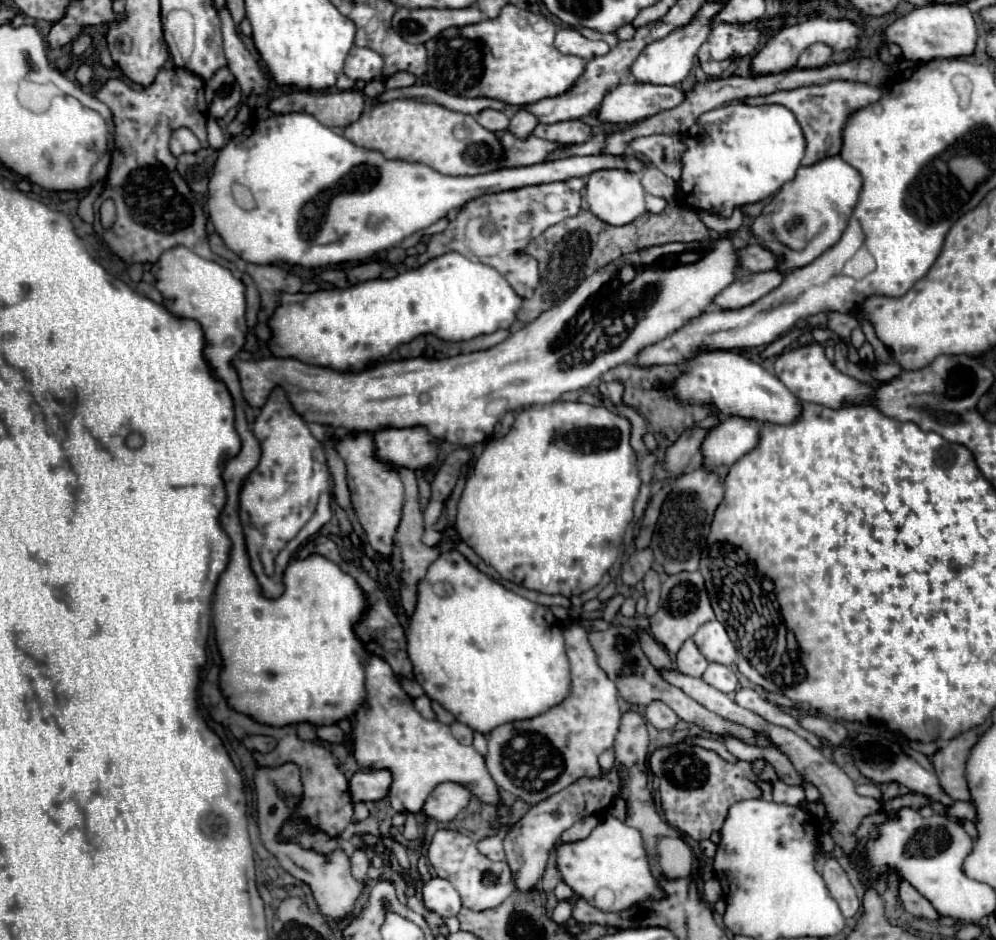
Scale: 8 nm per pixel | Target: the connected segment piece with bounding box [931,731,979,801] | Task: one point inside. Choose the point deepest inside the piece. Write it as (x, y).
(949, 762)

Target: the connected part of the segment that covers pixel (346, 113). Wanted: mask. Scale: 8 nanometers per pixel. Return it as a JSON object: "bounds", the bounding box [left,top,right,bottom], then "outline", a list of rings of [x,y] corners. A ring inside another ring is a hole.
{"bounds":[269,91,363,127],"outline":[[[295,91],[281,95],[269,103],[273,113],[295,113],[303,111],[317,117],[327,127],[347,127],[357,121],[363,113],[363,93],[359,91],[337,91],[337,93],[309,93]]]}

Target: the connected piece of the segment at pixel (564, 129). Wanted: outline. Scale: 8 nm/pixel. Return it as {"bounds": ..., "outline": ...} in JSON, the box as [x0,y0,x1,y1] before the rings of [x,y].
{"bounds":[533,121,591,143],"outline":[[[561,121],[561,123],[551,123],[551,125],[543,125],[539,123],[533,131],[535,137],[541,139],[549,139],[549,141],[557,141],[557,143],[585,143],[587,139],[591,139],[591,127],[581,123],[581,121]]]}

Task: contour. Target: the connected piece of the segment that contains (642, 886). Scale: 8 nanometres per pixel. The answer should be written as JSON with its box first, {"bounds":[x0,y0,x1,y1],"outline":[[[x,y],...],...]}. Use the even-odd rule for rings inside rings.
{"bounds":[557,815,665,911],"outline":[[[601,815],[599,825],[589,833],[587,839],[575,843],[563,843],[557,847],[557,865],[563,881],[585,901],[603,911],[625,911],[645,899],[663,899],[665,891],[657,887],[653,873],[649,869],[649,859],[645,855],[641,833],[619,819]],[[599,891],[609,891],[609,899],[599,901]]]}

